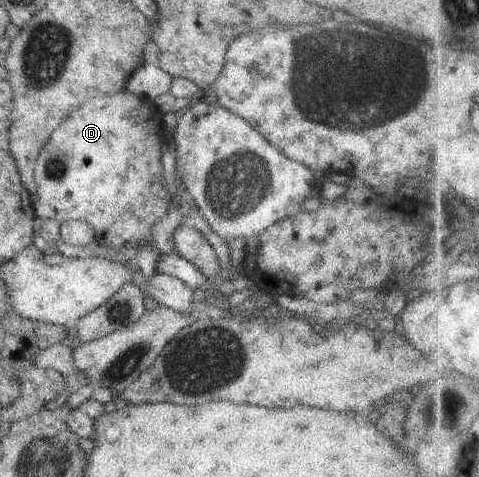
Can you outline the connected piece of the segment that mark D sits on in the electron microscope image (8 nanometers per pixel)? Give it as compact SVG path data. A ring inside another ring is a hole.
M126 89L123 92L96 97L85 101L79 109L76 109L64 122L52 131L48 142L41 148L34 165L34 180L37 186L38 200L32 204L36 218L49 218L57 224L67 220L83 220L94 229L95 242L119 250L128 259L135 259L138 247L141 244L152 245L152 225L162 220L169 209L171 199L164 189L163 173L161 171L161 135L153 133L149 129L151 115L147 115L147 105L151 103L149 98L138 98L129 94Z

